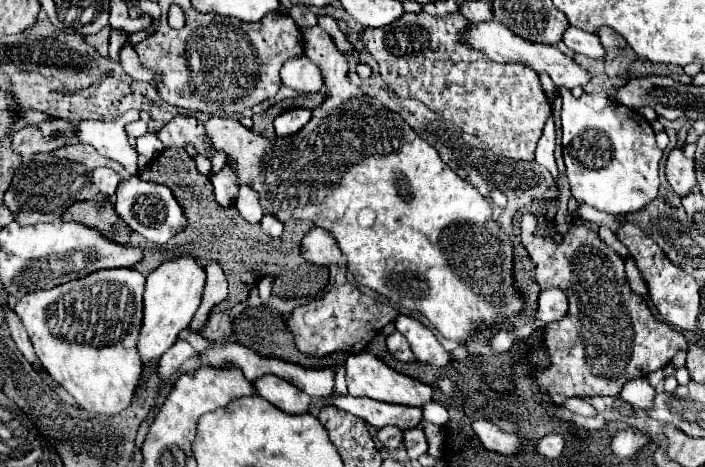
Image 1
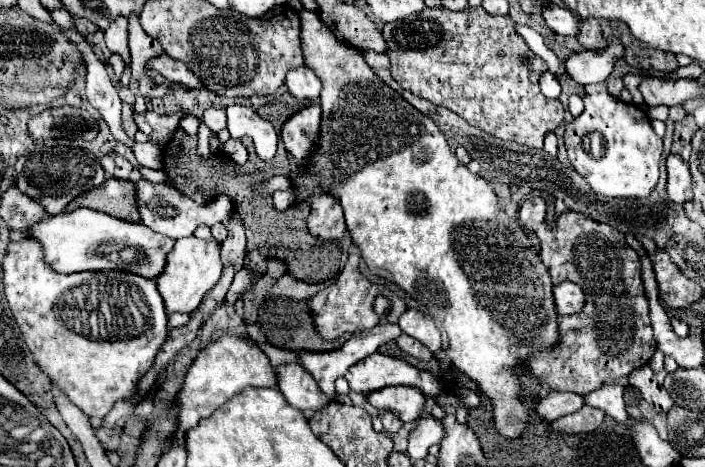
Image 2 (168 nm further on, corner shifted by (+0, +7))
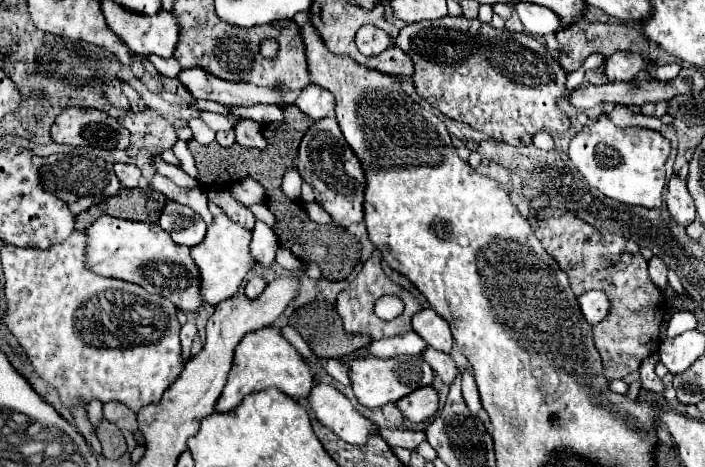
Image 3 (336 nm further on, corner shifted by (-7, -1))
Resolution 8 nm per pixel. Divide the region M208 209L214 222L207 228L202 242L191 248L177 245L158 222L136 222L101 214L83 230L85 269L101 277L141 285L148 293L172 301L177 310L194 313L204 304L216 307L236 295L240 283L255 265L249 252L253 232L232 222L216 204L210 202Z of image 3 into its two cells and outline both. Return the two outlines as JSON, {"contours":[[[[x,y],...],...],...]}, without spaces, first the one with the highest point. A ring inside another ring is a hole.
{"contours":[[[[210,202],[208,209],[214,217],[214,222],[207,228],[202,242],[190,248],[190,254],[199,271],[199,291],[202,302],[205,305],[216,307],[221,301],[231,299],[236,295],[240,283],[255,265],[255,260],[249,252],[249,243],[251,243],[253,232],[232,222],[216,204]]],[[[101,214],[83,230],[85,235],[85,269],[95,275],[120,279],[141,285],[148,293],[158,294],[172,301],[177,310],[197,312],[203,308],[200,297],[198,268],[194,265],[190,248],[177,245],[157,223],[119,219]]]]}

